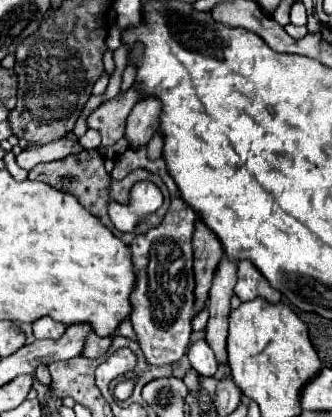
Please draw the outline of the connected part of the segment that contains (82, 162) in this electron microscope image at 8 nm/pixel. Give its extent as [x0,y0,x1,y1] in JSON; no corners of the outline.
[28,149,148,243]

